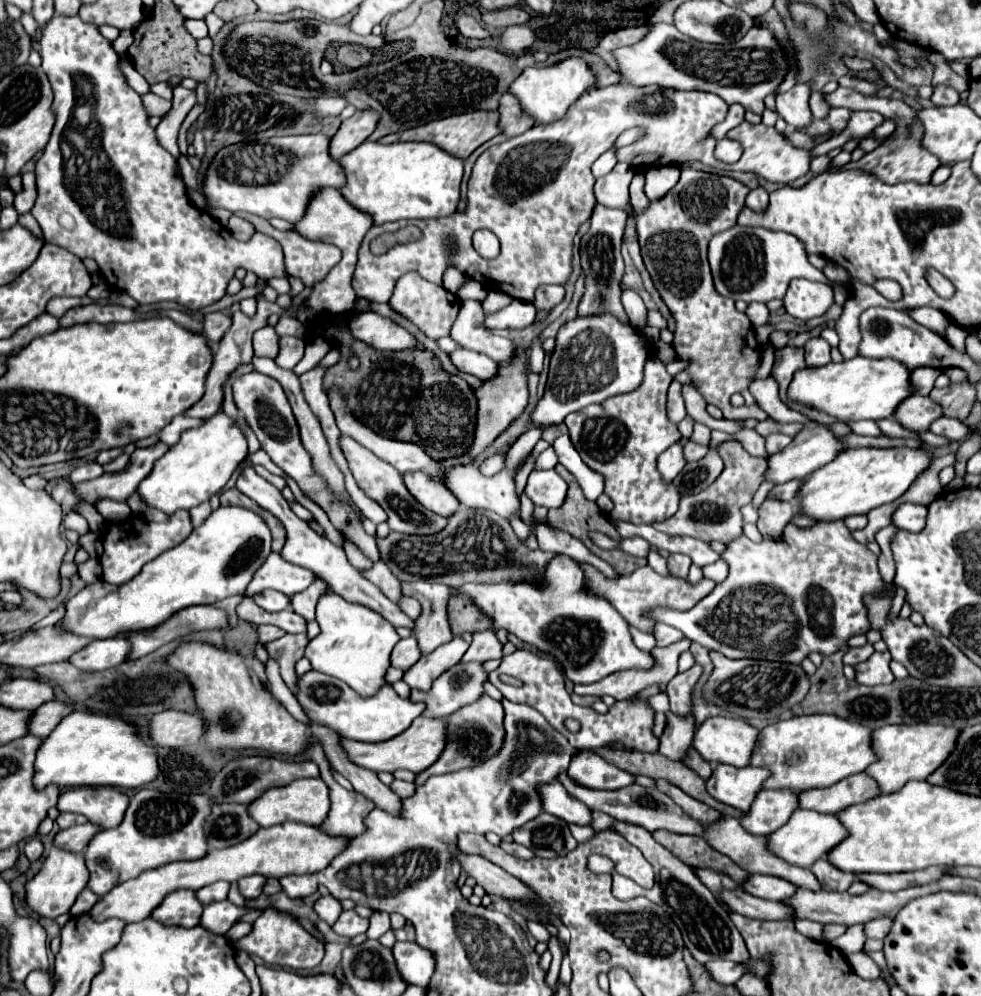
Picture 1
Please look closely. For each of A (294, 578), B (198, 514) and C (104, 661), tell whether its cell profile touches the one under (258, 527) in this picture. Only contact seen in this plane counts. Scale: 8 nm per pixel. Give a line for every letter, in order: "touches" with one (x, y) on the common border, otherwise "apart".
A: touches (255, 572)
B: touches (203, 521)
C: touches (109, 638)

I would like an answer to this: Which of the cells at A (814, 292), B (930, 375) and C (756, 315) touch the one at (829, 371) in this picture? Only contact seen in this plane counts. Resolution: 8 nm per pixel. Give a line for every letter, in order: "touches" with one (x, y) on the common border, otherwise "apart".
A: apart
B: touches (909, 382)
C: apart

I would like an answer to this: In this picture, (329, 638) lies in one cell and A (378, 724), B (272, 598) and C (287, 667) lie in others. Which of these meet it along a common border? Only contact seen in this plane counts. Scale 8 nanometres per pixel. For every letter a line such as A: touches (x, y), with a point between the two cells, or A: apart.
A: touches (346, 683)
B: apart
C: touches (305, 647)

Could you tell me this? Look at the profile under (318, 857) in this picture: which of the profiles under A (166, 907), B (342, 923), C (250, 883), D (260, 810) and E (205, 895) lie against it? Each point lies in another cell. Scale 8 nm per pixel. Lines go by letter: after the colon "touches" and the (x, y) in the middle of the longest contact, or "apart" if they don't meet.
A: touches (167, 894)
B: apart
C: touches (250, 875)
D: touches (289, 821)
E: touches (212, 883)

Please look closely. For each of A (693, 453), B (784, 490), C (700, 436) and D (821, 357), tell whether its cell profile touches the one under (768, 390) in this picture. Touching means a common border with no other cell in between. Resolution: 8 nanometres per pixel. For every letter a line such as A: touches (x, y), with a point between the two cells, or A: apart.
A: apart
B: apart
C: apart
D: apart

